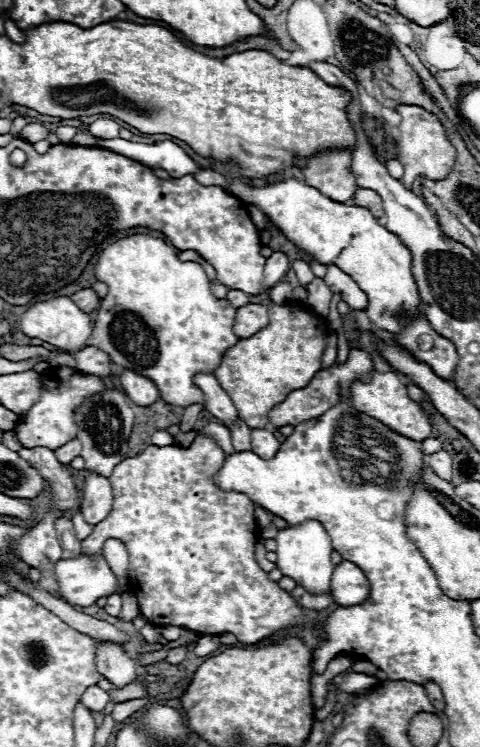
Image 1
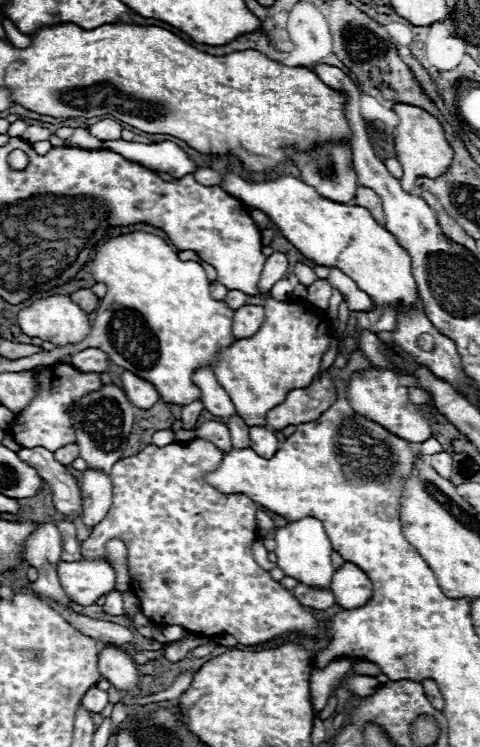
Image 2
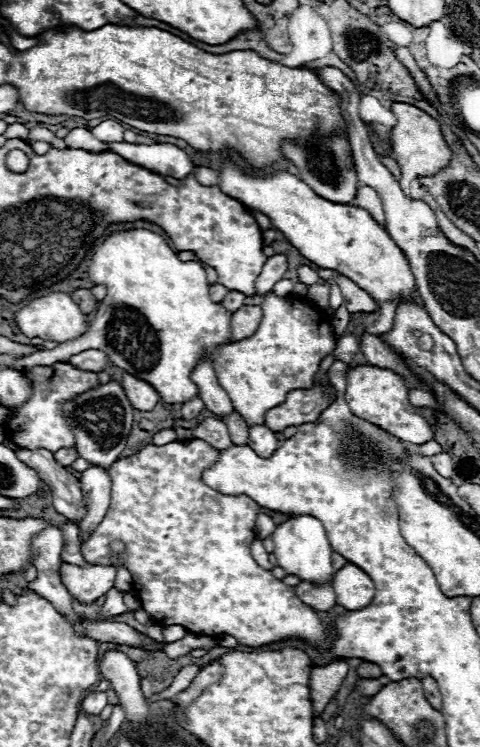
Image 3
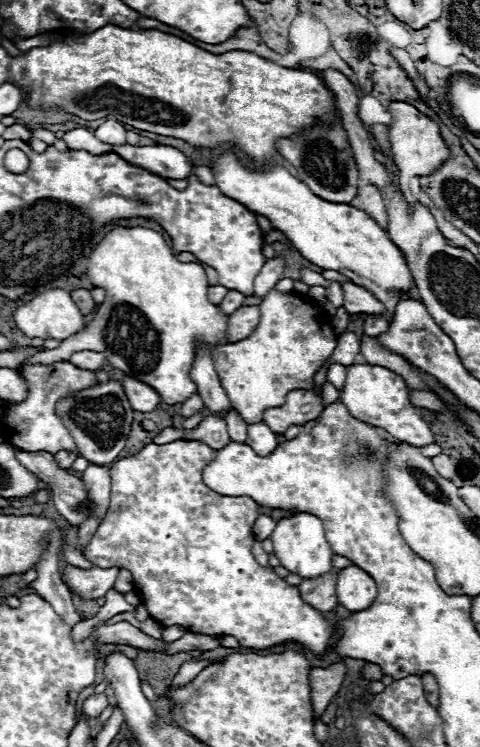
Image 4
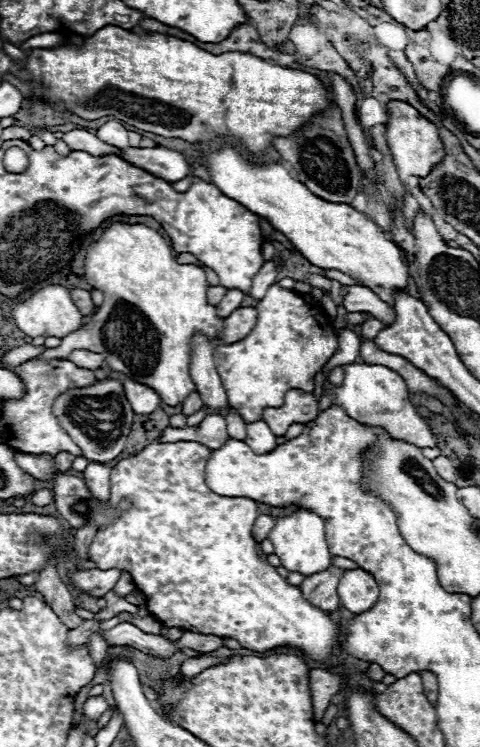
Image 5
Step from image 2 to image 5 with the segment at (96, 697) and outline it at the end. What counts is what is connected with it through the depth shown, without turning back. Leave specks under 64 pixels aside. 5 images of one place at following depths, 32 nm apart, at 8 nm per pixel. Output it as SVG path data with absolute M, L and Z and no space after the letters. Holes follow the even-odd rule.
M94 696L84 702L84 716L88 720L98 720L106 710L108 710L108 702L104 700L104 696Z

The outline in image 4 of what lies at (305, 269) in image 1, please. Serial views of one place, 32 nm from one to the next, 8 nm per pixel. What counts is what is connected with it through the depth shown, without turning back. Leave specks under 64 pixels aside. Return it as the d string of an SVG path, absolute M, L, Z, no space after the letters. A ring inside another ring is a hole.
M302 270L302 282L308 284L308 286L324 286L324 288L330 288L330 282L322 274L316 274L312 270Z

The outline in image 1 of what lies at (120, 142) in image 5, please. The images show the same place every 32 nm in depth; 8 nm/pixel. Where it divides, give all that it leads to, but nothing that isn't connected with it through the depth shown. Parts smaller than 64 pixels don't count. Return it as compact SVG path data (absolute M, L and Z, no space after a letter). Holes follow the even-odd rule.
M102 118L102 120L96 120L94 124L90 124L88 130L90 130L90 134L96 136L96 138L118 138L118 134L120 134L120 124L116 124L114 120Z

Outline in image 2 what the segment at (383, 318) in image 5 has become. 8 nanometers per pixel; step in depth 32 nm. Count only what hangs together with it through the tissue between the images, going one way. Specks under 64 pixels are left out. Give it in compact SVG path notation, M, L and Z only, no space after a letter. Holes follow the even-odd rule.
M330 268L330 276L326 278L334 288L344 294L344 300L352 312L368 312L372 310L372 300L366 292L362 292L354 280L342 274L338 268Z

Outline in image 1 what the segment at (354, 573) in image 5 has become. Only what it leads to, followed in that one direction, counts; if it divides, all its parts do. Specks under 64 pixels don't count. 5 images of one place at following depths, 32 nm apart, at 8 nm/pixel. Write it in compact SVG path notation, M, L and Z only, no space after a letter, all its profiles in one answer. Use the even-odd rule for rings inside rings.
M348 560L336 566L330 586L332 586L332 598L340 606L358 606L370 594L368 578L356 564Z

